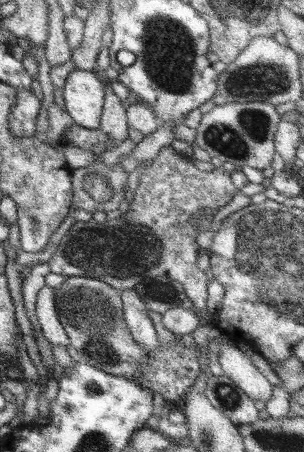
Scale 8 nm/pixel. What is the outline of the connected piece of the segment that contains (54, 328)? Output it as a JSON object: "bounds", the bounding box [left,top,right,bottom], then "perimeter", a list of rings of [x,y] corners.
{"bounds":[34,285,68,347],"perimeter":[[[44,285],[36,293],[36,305],[34,305],[34,315],[40,327],[40,335],[54,347],[66,347],[68,345],[68,335],[64,327],[60,327],[58,317],[56,317],[56,307],[54,307],[54,289]]]}

